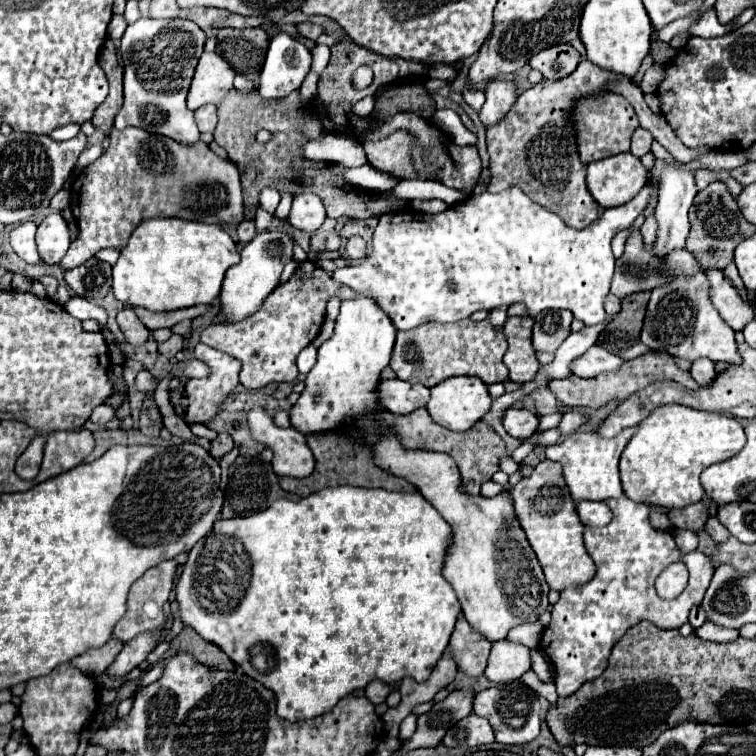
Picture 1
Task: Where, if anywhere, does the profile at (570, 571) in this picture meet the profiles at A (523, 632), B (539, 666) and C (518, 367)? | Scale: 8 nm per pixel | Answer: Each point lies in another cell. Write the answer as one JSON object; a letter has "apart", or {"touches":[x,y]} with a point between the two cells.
{"A":"apart","B":"apart","C":"apart"}

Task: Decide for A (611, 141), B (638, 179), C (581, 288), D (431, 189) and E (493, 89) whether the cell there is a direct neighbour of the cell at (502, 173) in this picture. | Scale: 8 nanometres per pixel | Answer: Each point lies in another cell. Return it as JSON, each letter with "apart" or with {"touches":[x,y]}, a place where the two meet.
{"A":{"touches":[573,123]},"B":{"touches":[588,189]},"C":{"touches":[545,207]},"D":"apart","E":{"touches":[505,113]}}

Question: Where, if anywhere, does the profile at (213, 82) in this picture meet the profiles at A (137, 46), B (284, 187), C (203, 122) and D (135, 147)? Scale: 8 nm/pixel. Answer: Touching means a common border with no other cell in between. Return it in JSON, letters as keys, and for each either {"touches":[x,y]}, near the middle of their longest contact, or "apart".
{"A":{"touches":[190,84]},"B":{"touches":[225,97]},"C":{"touches":[206,104]},"D":"apart"}

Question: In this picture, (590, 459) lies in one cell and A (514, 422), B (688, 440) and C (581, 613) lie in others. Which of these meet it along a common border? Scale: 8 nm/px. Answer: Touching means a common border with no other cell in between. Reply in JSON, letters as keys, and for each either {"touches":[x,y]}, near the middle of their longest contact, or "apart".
{"A":"apart","B":{"touches":[619,461]},"C":{"touches":[614,497]}}

